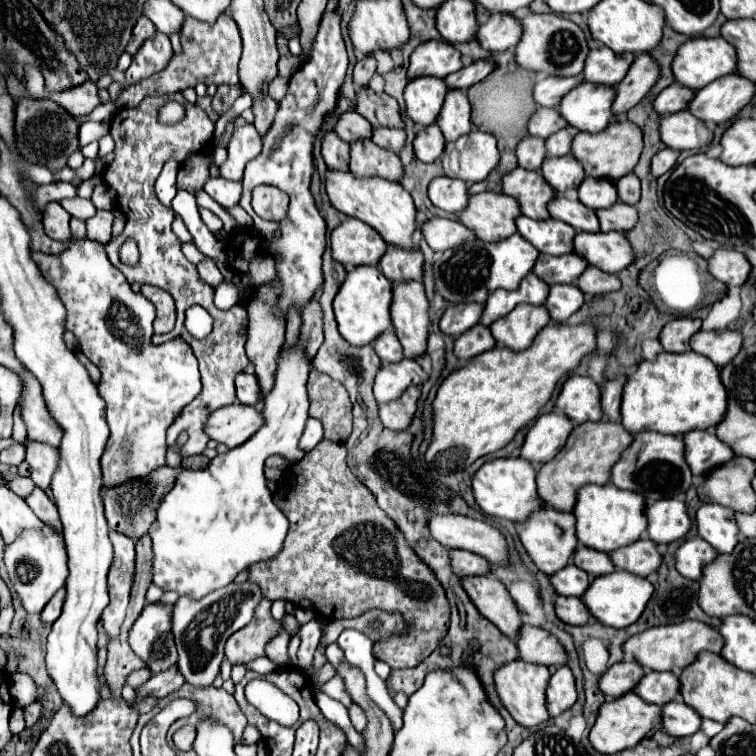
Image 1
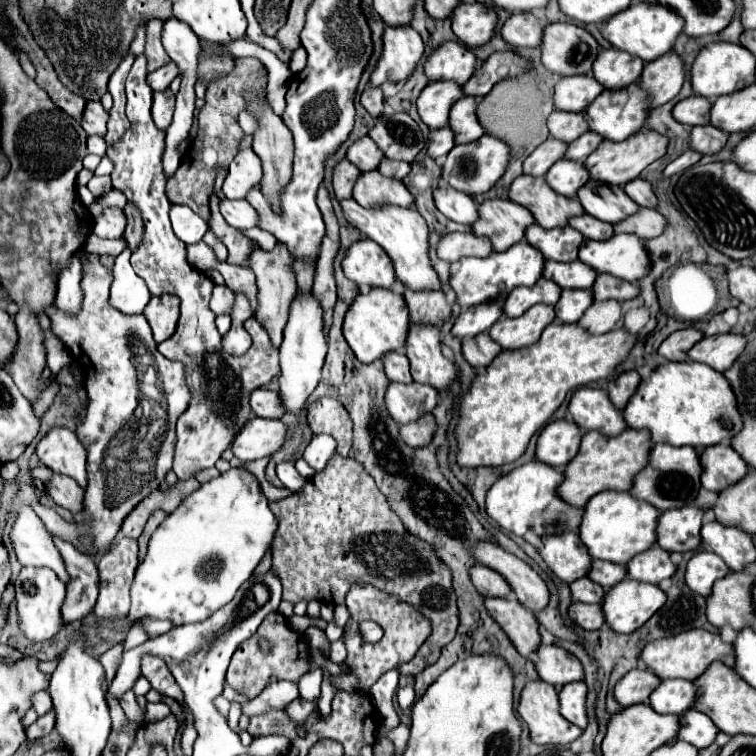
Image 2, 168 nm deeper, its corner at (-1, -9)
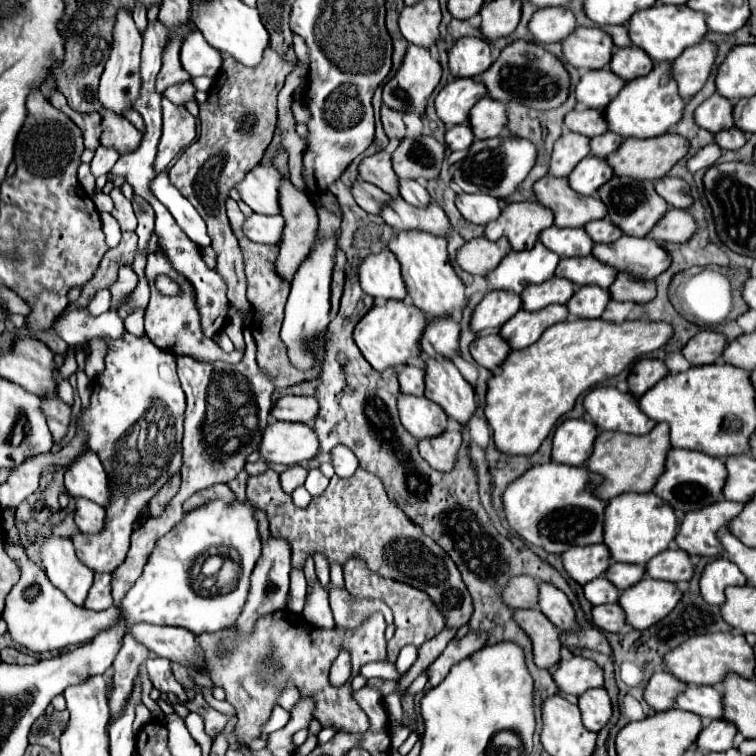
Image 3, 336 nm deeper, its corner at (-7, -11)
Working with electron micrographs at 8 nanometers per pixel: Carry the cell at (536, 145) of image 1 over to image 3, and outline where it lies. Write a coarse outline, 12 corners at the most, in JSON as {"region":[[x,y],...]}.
{"region":[[563,133],[549,175],[567,177],[589,155],[589,137]]}

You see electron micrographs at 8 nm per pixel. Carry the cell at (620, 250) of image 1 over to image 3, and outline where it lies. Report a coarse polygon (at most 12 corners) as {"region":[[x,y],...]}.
{"region":[[623,235],[593,255],[637,279],[655,279],[671,255],[651,237]]}

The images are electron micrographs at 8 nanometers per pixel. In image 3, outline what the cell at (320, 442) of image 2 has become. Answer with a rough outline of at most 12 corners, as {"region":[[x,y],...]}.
{"region":[[345,445],[331,451],[339,477],[351,477],[359,463]]}

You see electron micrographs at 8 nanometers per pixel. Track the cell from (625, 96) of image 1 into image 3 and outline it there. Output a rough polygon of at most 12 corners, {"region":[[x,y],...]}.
{"region":[[701,41],[673,61],[683,99],[711,75],[717,45]]}

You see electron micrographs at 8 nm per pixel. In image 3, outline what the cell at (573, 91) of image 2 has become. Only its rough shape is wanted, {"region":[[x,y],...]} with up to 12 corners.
{"region":[[611,69],[585,71],[575,95],[585,107],[605,109],[623,89]]}

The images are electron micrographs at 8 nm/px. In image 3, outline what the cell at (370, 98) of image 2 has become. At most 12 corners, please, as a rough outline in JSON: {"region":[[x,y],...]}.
{"region":[[381,107],[381,121],[389,141],[405,137],[401,113]]}

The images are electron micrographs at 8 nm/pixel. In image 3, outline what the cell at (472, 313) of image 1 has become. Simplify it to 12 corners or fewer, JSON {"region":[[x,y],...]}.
{"region":[[491,291],[477,305],[471,329],[501,327],[519,309],[519,295]]}

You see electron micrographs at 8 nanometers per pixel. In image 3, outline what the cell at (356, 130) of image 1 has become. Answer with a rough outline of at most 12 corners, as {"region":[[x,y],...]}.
{"region":[[387,151],[363,159],[359,175],[393,197],[399,177]]}

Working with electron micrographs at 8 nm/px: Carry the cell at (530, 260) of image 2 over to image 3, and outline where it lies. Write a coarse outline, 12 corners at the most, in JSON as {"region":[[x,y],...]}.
{"region":[[541,241],[511,251],[487,275],[493,289],[521,293],[555,275],[561,257]]}

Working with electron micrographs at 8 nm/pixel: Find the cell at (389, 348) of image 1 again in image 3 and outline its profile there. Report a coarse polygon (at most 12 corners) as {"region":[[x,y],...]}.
{"region":[[419,365],[397,369],[401,393],[421,397],[425,369]]}

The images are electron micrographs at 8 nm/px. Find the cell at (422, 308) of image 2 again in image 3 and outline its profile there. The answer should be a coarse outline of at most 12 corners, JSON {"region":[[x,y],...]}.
{"region":[[431,319],[421,339],[429,357],[459,355],[459,323]]}

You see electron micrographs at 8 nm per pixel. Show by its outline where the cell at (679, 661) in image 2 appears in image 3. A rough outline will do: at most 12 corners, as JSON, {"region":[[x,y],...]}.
{"region":[[741,633],[695,635],[665,655],[687,685],[717,685],[751,679]]}

